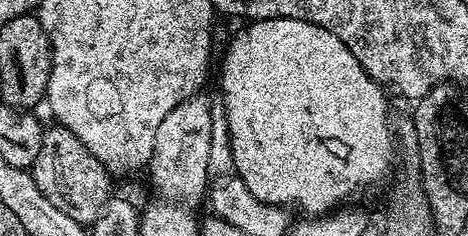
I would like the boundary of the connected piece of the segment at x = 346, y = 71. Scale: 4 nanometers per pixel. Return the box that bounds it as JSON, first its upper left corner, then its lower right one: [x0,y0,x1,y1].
[219,18,397,218]

